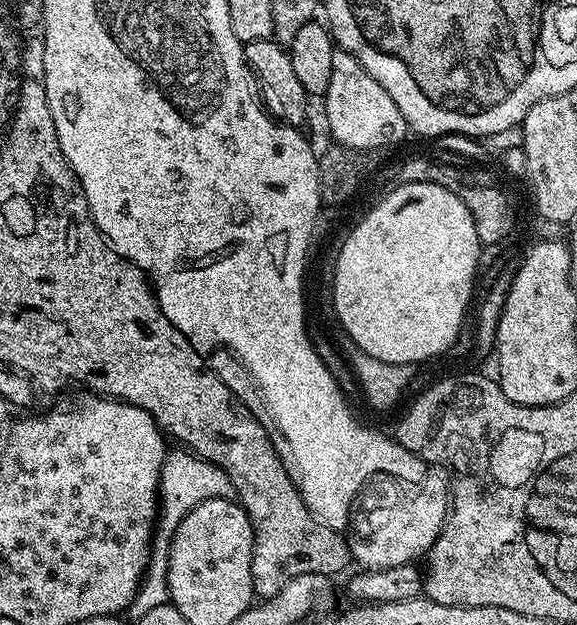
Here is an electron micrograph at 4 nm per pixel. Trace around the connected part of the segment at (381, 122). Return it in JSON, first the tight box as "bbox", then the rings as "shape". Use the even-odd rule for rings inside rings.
{"bbox":[324,47,408,151],"shape":[[[335,47],[332,51],[332,77],[328,79],[328,91],[324,95],[326,101],[326,125],[337,144],[353,150],[382,151],[385,145],[398,145],[408,134],[408,126],[402,110],[396,107],[396,99],[360,67],[356,55]]]}

